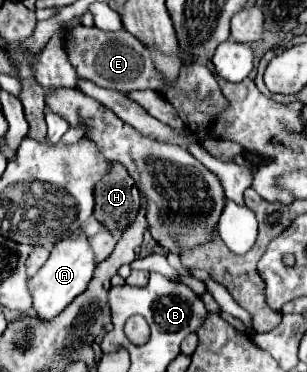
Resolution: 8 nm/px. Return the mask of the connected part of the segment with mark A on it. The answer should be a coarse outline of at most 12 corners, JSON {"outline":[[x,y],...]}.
{"outline":[[86,237],[54,245],[28,281],[40,321],[52,321],[90,283]]}

